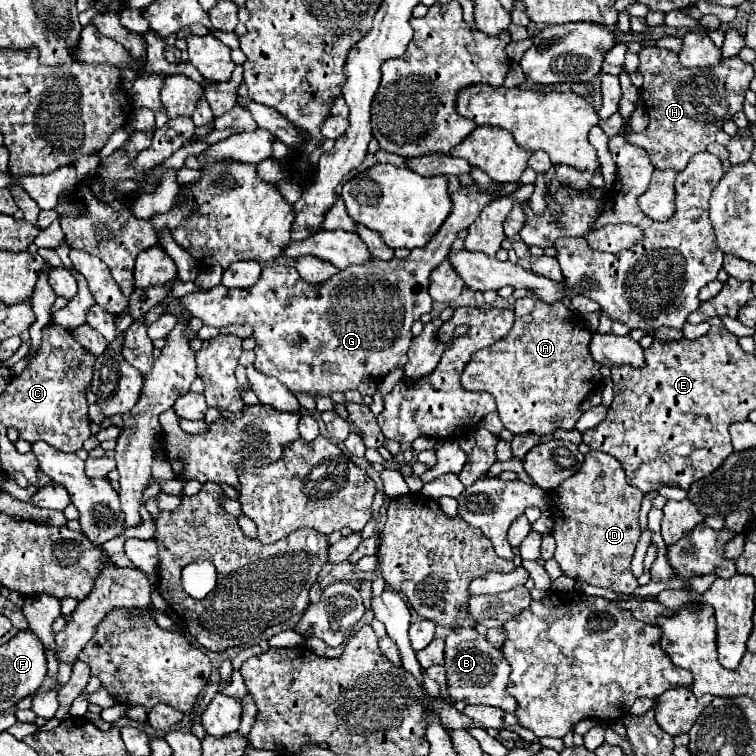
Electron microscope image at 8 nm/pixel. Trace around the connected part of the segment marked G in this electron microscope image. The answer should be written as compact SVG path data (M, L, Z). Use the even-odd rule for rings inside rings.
M476 186L460 188L458 192L454 192L452 212L446 218L446 224L442 224L442 228L438 230L438 236L434 236L434 240L430 240L426 248L414 248L410 256L404 260L392 258L390 262L382 262L378 258L372 258L366 264L340 270L322 284L308 284L298 276L296 268L276 264L264 268L260 280L250 288L214 286L204 292L186 294L178 302L190 316L200 318L206 326L214 328L230 324L252 326L256 340L254 368L258 368L258 372L266 376L278 378L294 394L308 394L312 398L332 396L336 392L344 394L348 390L356 390L364 380L380 382L384 376L388 376L390 370L402 368L406 364L408 360L406 354L412 344L410 328L416 320L420 320L422 314L432 310L432 298L428 294L430 272L446 258L452 242L456 240L458 230L468 228L490 200L492 198L480 192Z

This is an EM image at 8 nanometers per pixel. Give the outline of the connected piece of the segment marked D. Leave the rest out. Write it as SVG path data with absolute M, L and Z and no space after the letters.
M590 450L582 468L550 492L556 514L552 536L556 540L556 562L574 580L632 594L638 588L630 572L630 560L640 538L638 512L642 492L626 482L624 470L610 454Z

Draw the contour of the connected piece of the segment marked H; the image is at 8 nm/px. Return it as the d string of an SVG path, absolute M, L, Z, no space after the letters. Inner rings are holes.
M644 46L638 56L638 70L644 76L642 98L650 124L644 132L628 134L626 138L636 146L646 148L656 168L682 172L694 154L704 152L706 146L714 142L714 136L722 130L724 122L744 108L744 94L754 78L754 68L738 56L720 60L710 68L684 68L678 62L678 54L656 46Z

